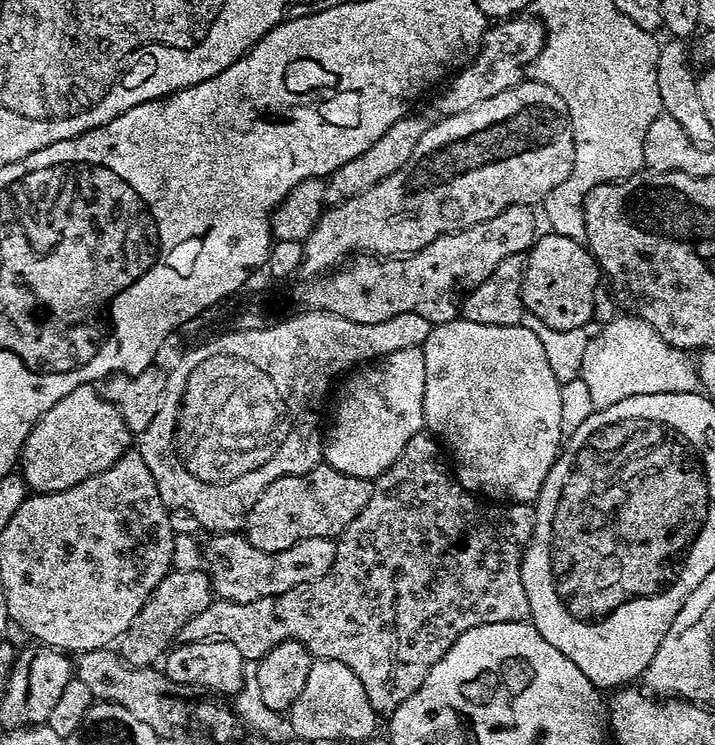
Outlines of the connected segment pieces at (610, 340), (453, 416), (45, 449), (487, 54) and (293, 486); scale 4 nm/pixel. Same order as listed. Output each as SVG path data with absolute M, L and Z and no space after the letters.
M627 314L621 315L606 326L602 327L595 335L592 334L583 351L582 366L579 379L583 381L595 407L613 405L622 398L634 397L635 394L656 393L688 393L699 389L699 380L695 369L685 360L678 357L677 353L666 356L659 348L660 339L649 323Z
M457 318L437 324L424 339L426 364L424 423L456 459L454 475L467 492L500 502L532 502L562 447L561 385L550 374L539 337L525 326L486 326Z
M80 384L62 402L54 402L32 427L20 453L18 468L33 493L66 490L106 470L129 451L131 440L133 433L128 431L120 411L93 385Z
M504 18L489 27L476 55L452 76L443 85L445 88L437 94L437 117L462 114L462 110L470 110L470 106L476 106L478 102L484 102L486 98L492 98L502 90L513 88L525 79L526 67L539 54L544 44L544 29L533 19L520 19L524 18Z
M326 462L317 464L306 474L283 476L262 490L246 518L243 535L251 544L258 546L258 550L267 552L281 552L306 538L339 537L346 526L362 514L366 502L370 502L372 485L369 477L334 470Z

